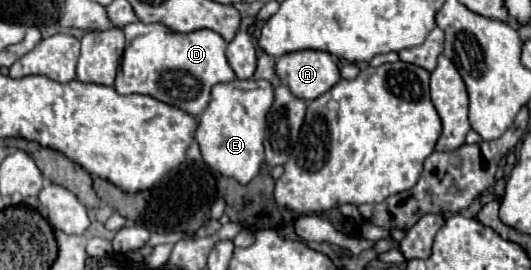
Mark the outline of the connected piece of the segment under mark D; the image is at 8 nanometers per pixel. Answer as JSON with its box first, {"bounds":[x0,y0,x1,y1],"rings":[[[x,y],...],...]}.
{"bounds":[114,22,235,118],"rings":[[[143,22],[127,24],[123,30],[127,46],[114,82],[119,94],[145,94],[197,118],[209,104],[209,90],[219,82],[235,78],[225,58],[227,42],[213,30],[169,34],[163,24]]]}

